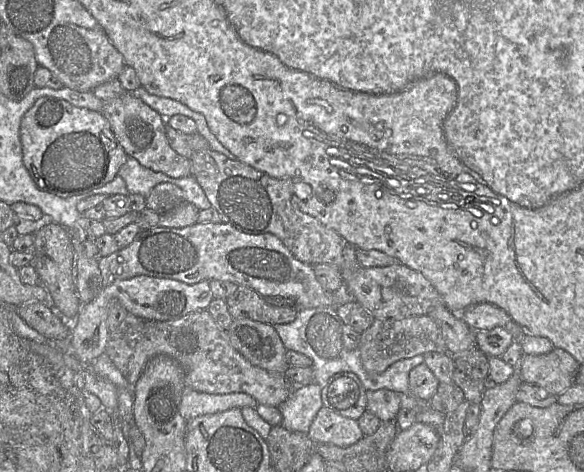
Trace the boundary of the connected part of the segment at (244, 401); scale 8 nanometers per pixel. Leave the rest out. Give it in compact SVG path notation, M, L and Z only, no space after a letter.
M186 388L182 395L179 412L186 422L199 416L215 414L232 408L257 406L258 402L245 393L208 394Z

